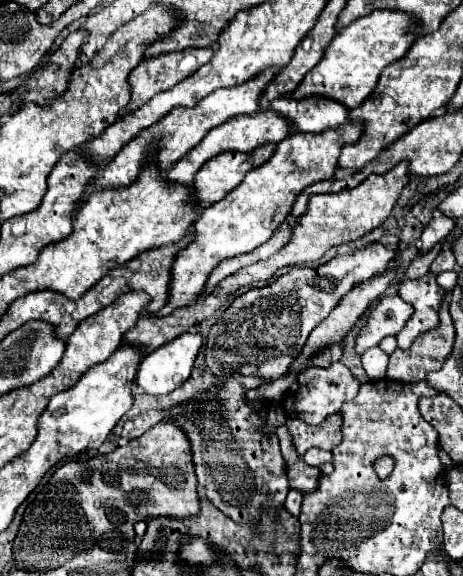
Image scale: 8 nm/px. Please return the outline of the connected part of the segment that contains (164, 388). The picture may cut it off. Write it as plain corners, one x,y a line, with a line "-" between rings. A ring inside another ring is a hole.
177,335
141,361
135,383
149,395
171,393
189,379
201,343
201,335

